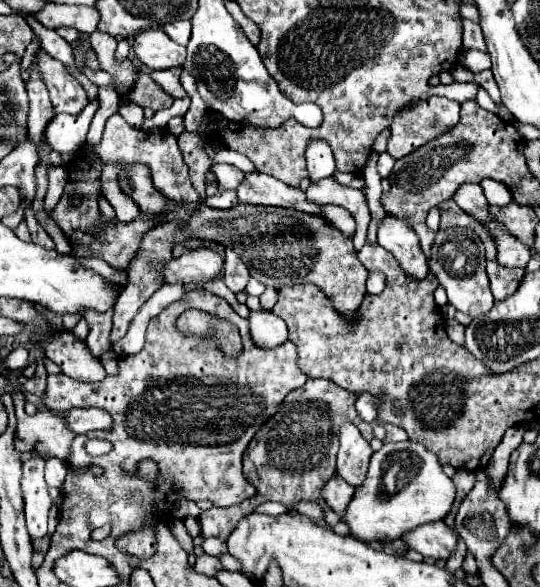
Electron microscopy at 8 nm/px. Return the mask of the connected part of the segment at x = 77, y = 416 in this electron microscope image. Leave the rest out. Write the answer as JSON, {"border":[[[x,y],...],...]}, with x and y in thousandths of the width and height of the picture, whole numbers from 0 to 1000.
{"border":[[[135,695],[120,702],[120,716],[139,739],[161,739],[169,733],[202,733],[209,716],[187,695]]]}

